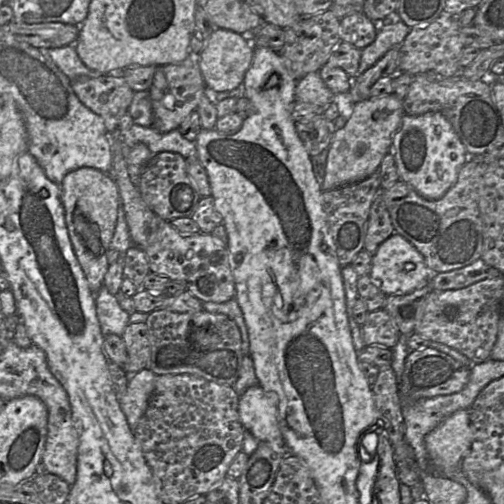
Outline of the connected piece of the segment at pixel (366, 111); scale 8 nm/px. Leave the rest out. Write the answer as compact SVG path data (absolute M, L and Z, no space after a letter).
M394 93L354 103L352 114L346 124L333 134L322 190L362 181L378 171L384 156L392 147L393 136L400 127L404 114L403 100Z

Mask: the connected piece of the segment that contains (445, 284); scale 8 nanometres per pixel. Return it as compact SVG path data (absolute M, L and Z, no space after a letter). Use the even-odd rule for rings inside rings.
M482 258L462 268L436 273L430 281L434 290L445 291L467 287L486 278L500 276L498 269L488 265Z

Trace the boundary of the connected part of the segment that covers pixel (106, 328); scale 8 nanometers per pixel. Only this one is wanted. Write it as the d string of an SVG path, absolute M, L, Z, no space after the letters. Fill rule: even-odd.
M103 285L95 293L96 315L104 336L108 334L123 335L129 324L130 313L125 311L117 300Z

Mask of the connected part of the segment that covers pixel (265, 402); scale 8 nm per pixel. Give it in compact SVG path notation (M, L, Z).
M259 385L251 386L239 396L238 412L243 427L256 439L285 448L276 393L266 392Z

